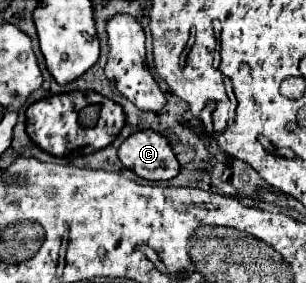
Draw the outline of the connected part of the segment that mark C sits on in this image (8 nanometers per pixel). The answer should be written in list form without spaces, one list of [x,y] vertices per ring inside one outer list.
[[[151,129],[129,135],[119,147],[119,159],[147,181],[169,181],[179,173],[179,163],[167,137]]]

